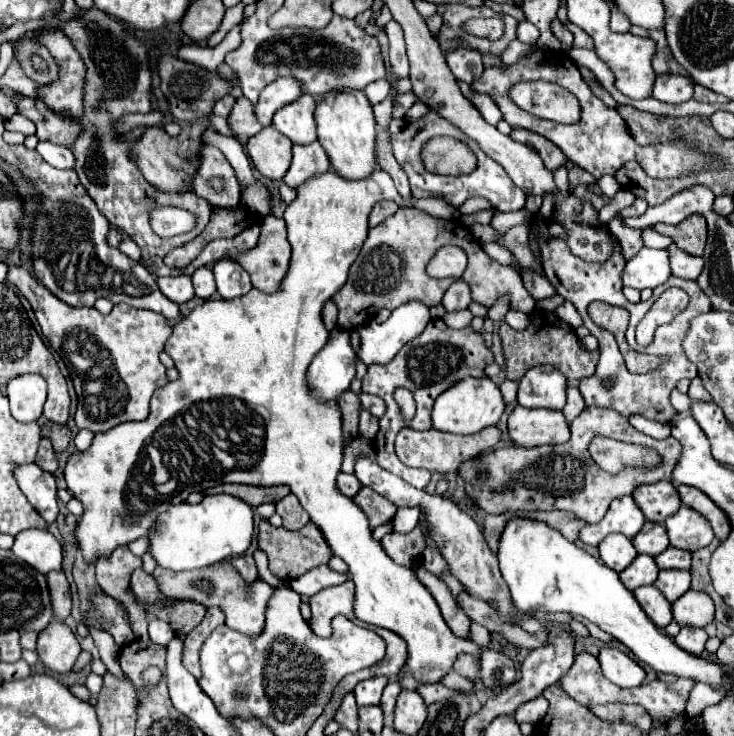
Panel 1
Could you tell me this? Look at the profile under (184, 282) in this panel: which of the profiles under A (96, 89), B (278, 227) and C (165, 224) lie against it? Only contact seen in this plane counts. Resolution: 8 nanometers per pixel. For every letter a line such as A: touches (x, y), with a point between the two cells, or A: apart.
A: touches (174, 275)
B: apart
C: apart

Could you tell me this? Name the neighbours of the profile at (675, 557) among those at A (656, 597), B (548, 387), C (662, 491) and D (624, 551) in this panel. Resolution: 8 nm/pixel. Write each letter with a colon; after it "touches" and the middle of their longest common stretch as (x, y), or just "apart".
A: apart
B: apart
C: apart
D: apart

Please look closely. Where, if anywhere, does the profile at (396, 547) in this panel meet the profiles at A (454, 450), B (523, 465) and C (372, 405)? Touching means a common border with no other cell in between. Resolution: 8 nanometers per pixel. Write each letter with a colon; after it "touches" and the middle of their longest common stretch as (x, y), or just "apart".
A: apart
B: apart
C: apart

